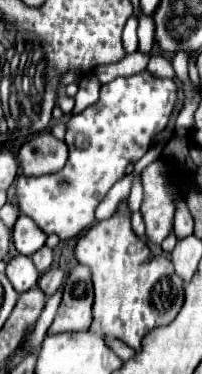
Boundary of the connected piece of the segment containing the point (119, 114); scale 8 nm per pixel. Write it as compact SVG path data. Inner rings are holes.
M149 70L103 84L99 102L67 122L65 144L69 146L69 160L65 168L47 176L17 178L17 206L21 214L35 220L45 234L59 234L61 240L85 232L95 222L99 202L125 176L127 164L137 162L151 148L151 140L167 126L177 96L177 80L157 78ZM61 180L67 182L67 188L59 186Z

